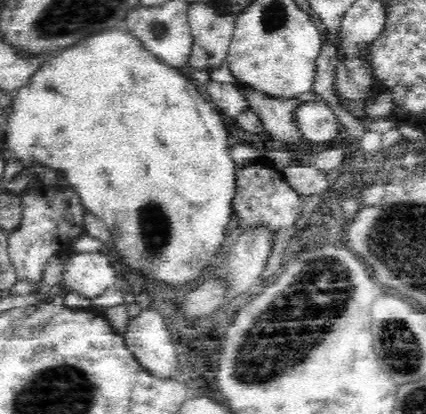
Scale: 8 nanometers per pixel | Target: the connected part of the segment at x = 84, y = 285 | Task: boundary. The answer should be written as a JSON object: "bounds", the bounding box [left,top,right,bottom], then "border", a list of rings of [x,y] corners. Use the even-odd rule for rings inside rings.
{"bounds":[62,250,117,299],"border":[[[99,250],[95,252],[75,252],[72,254],[64,263],[62,282],[70,288],[71,292],[80,293],[86,298],[97,299],[106,290],[114,287],[117,278],[116,268],[110,263],[108,255]]]}

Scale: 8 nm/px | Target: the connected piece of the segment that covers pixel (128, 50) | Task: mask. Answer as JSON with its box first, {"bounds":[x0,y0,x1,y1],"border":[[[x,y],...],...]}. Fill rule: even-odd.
{"bounds":[1,25,237,287],"border":[[[114,25],[99,30],[86,38],[76,41],[70,46],[60,49],[40,64],[34,76],[29,78],[26,86],[21,86],[11,103],[11,113],[5,118],[5,127],[1,130],[3,145],[1,146],[2,160],[17,160],[23,168],[48,168],[69,182],[70,187],[81,198],[85,210],[90,210],[96,217],[102,219],[110,231],[110,239],[123,255],[125,262],[134,268],[140,268],[144,274],[149,274],[150,282],[145,286],[153,287],[155,280],[162,280],[166,284],[188,284],[197,280],[202,271],[213,269],[222,258],[211,260],[212,252],[220,246],[226,232],[226,224],[232,216],[232,197],[236,188],[235,172],[237,165],[230,153],[230,138],[228,129],[222,121],[217,106],[206,99],[206,96],[193,84],[191,77],[182,76],[179,68],[169,66],[158,56],[146,49],[144,42],[124,25]]]}

